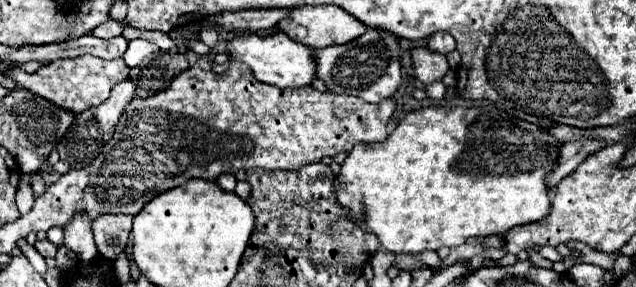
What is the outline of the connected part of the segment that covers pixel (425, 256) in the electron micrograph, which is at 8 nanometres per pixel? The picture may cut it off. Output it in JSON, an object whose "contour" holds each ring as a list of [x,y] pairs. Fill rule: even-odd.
{"contour":[[[424,251],[424,253],[420,253],[420,261],[422,261],[424,265],[428,265],[432,271],[438,271],[438,267],[440,267],[440,263],[442,263],[442,259],[438,257],[438,253],[434,253],[434,251]]]}

